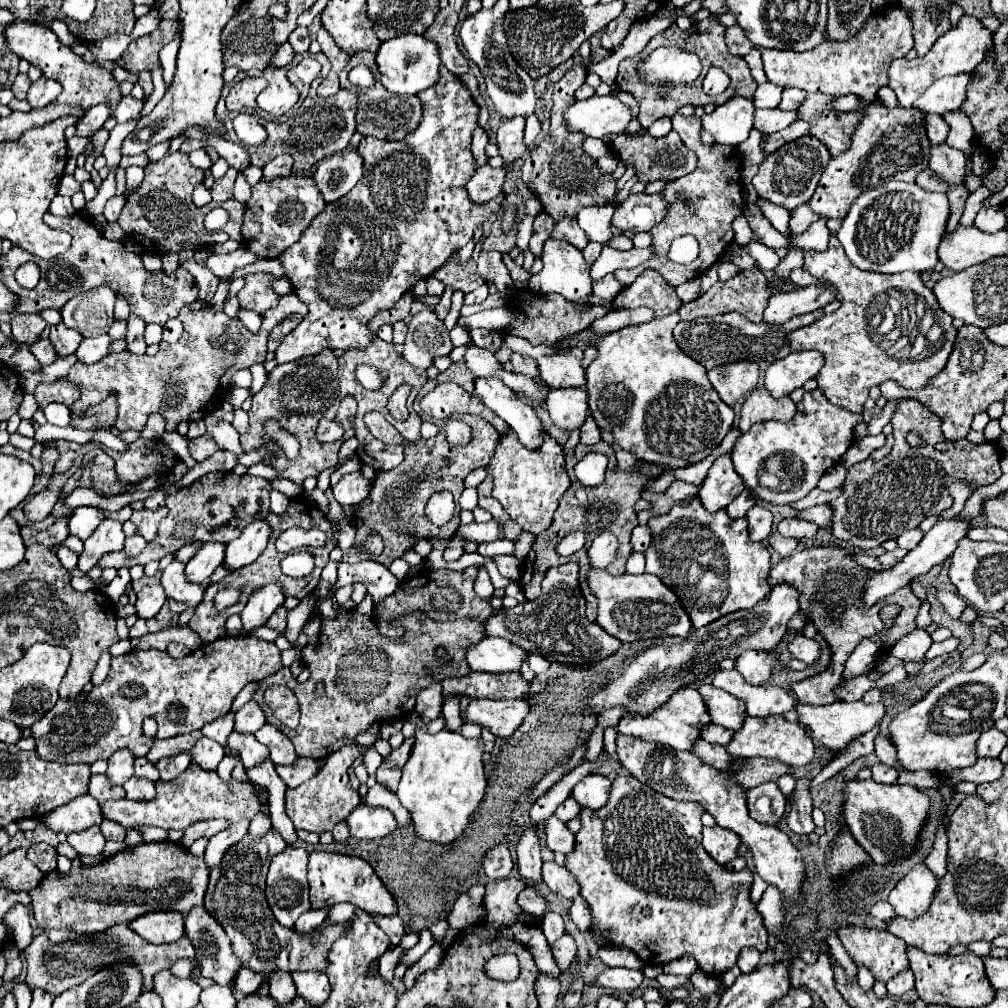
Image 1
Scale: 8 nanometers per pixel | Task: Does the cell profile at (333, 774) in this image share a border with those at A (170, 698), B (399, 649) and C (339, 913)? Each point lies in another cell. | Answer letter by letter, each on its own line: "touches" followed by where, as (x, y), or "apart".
A: apart
B: touches (338, 750)
C: apart

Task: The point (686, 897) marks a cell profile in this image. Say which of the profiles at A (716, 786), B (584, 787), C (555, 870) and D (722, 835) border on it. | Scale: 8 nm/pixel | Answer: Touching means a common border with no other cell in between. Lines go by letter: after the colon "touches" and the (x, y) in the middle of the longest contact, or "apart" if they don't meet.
A: touches (664, 794)
B: touches (604, 804)
C: touches (574, 877)
D: touches (707, 852)

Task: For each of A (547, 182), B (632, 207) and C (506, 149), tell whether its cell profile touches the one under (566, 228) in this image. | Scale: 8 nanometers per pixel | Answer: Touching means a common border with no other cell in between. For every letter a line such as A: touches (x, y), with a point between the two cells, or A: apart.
A: touches (564, 218)
B: apart
C: apart

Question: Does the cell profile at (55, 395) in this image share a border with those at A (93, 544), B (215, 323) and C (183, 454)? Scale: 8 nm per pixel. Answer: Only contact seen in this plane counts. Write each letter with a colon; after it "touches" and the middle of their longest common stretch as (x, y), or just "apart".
A: apart
B: touches (79, 388)
C: apart

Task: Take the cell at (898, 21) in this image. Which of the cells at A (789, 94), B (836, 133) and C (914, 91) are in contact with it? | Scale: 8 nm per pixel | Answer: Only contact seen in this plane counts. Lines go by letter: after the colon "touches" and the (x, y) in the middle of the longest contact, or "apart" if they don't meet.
A: touches (796, 87)
B: touches (823, 93)
C: touches (889, 67)

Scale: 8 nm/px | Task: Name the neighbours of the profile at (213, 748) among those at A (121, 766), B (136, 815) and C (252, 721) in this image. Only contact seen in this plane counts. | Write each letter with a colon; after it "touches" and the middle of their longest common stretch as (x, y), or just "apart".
A: apart
B: touches (202, 768)
C: apart

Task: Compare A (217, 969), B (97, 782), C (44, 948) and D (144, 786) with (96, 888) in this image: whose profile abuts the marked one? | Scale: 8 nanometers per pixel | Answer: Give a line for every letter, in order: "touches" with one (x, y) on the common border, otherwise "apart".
A: touches (194, 907)
B: apart
C: touches (85, 933)
D: apart

